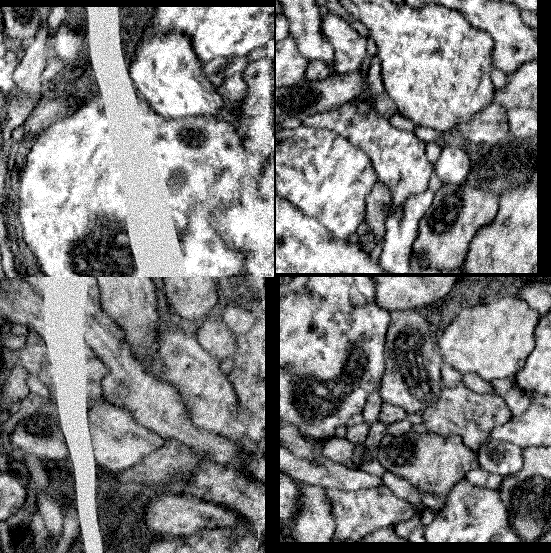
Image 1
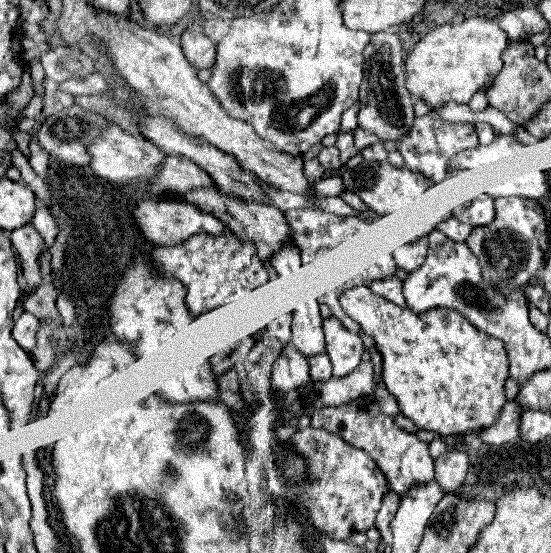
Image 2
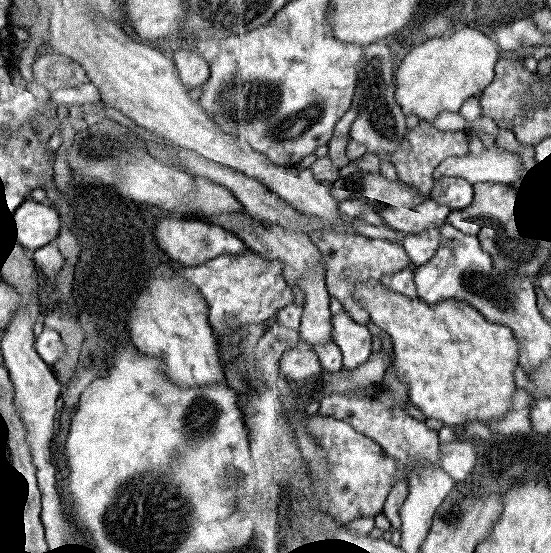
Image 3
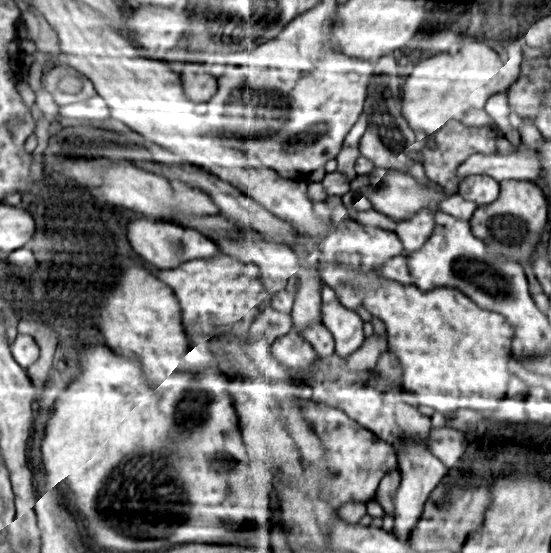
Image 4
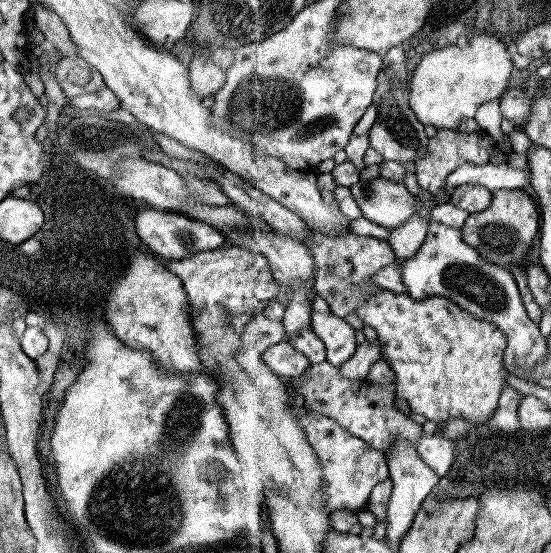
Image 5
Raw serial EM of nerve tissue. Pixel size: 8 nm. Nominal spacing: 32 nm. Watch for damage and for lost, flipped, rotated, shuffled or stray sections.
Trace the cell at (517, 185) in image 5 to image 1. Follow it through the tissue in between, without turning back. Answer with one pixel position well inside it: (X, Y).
(539, 427)

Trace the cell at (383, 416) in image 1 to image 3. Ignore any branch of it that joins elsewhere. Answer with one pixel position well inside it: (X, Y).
(355, 150)

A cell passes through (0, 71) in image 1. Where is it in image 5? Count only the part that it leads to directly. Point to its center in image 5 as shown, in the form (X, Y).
(35, 344)

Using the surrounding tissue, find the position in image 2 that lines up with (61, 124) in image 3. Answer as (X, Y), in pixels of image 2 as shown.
(37, 106)

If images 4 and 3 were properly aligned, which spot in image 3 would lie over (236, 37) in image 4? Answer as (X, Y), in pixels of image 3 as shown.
(228, 23)

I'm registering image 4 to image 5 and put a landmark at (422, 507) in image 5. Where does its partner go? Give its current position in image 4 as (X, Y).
(431, 498)

